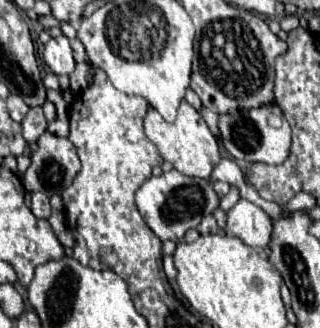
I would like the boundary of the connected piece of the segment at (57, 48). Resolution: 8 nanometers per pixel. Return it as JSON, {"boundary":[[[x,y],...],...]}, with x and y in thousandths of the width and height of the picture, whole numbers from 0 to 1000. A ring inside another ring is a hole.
{"boundary":[[[209,110],[159,116],[141,134],[141,165],[134,171],[141,171],[141,195],[178,232],[222,226],[234,213],[234,183],[228,183],[228,165],[222,165],[222,140],[216,140],[216,116]]]}

